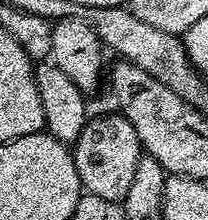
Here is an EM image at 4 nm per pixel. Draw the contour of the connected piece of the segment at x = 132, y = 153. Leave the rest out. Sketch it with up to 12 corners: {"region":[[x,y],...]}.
{"region":[[120,112],[87,119],[72,153],[83,189],[127,196],[142,149]]}

